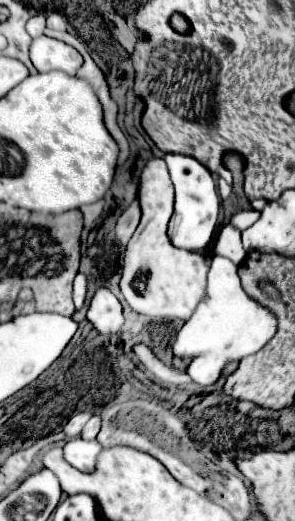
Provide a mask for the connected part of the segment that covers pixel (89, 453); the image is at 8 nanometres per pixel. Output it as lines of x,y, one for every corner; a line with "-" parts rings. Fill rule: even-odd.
71,438
63,446
63,458
81,472
91,472
95,466
95,456
101,452
101,444
95,440

